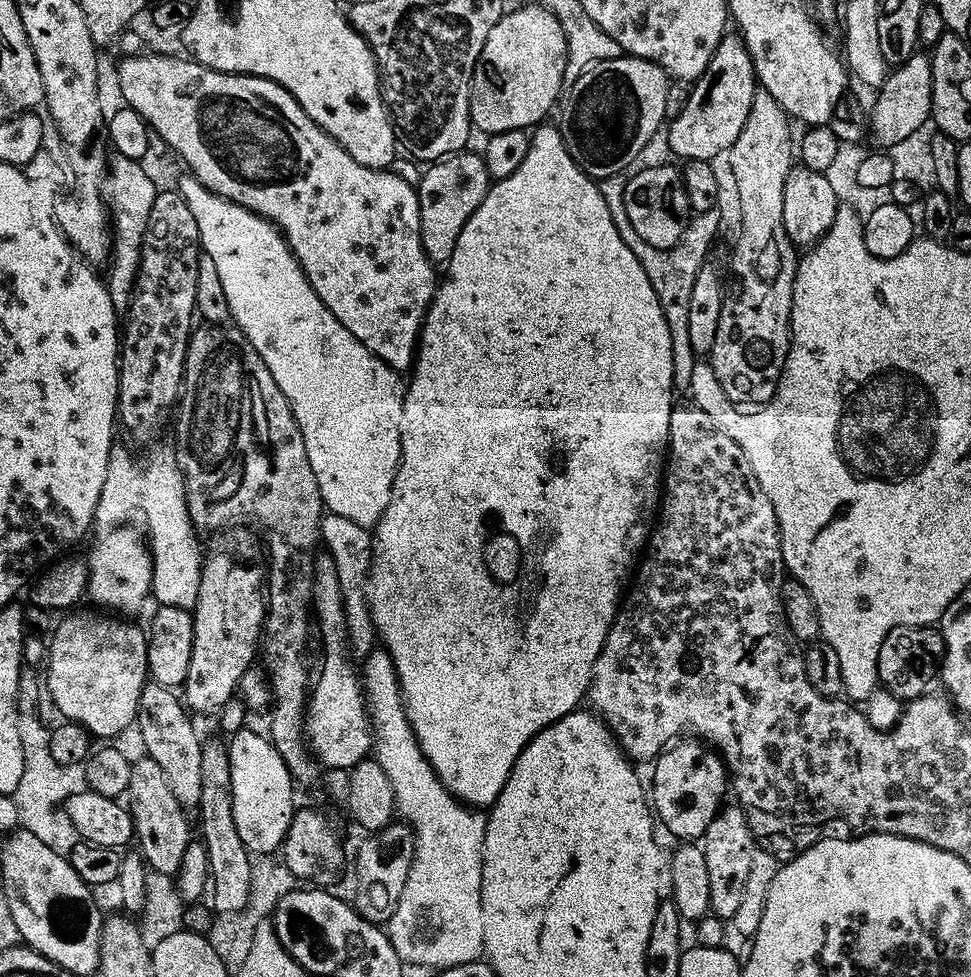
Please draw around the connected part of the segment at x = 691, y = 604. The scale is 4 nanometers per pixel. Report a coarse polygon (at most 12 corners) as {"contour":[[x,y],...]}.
{"contour":[[673,407],[588,683],[636,762],[714,745],[757,837],[888,832],[904,752],[810,686],[742,446]]}

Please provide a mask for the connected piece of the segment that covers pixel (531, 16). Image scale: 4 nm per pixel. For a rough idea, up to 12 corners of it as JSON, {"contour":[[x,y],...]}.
{"contour":[[507,11],[471,84],[475,133],[535,127],[561,97],[565,31]]}

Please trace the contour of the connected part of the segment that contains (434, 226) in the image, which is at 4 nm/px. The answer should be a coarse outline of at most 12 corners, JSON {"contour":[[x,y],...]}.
{"contour":[[479,151],[427,165],[418,183],[424,253],[440,266],[486,198]]}

